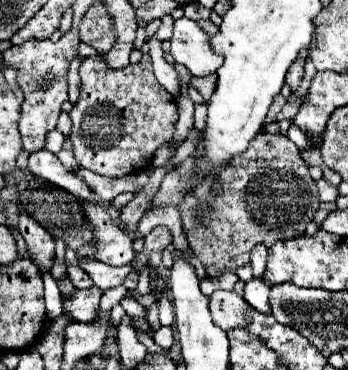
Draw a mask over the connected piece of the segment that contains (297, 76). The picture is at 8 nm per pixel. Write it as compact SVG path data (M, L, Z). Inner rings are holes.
M301 50L301 54L297 56L297 62L293 62L293 66L289 68L289 74L287 74L287 84L291 86L291 90L295 92L301 84L301 78L303 78L303 66L305 66L305 58L307 58L307 50Z

